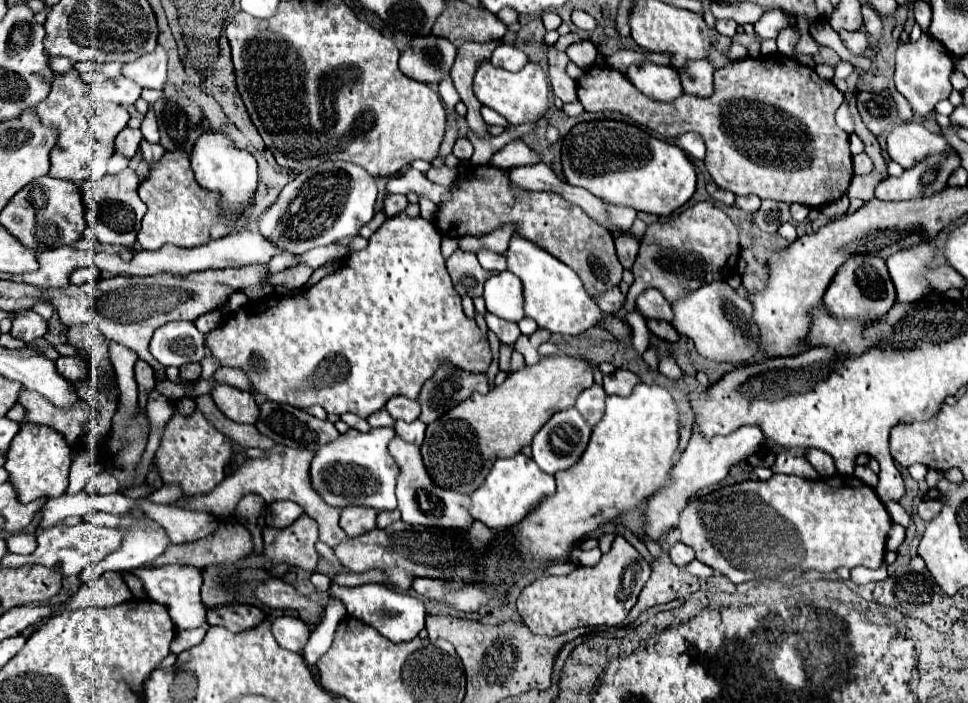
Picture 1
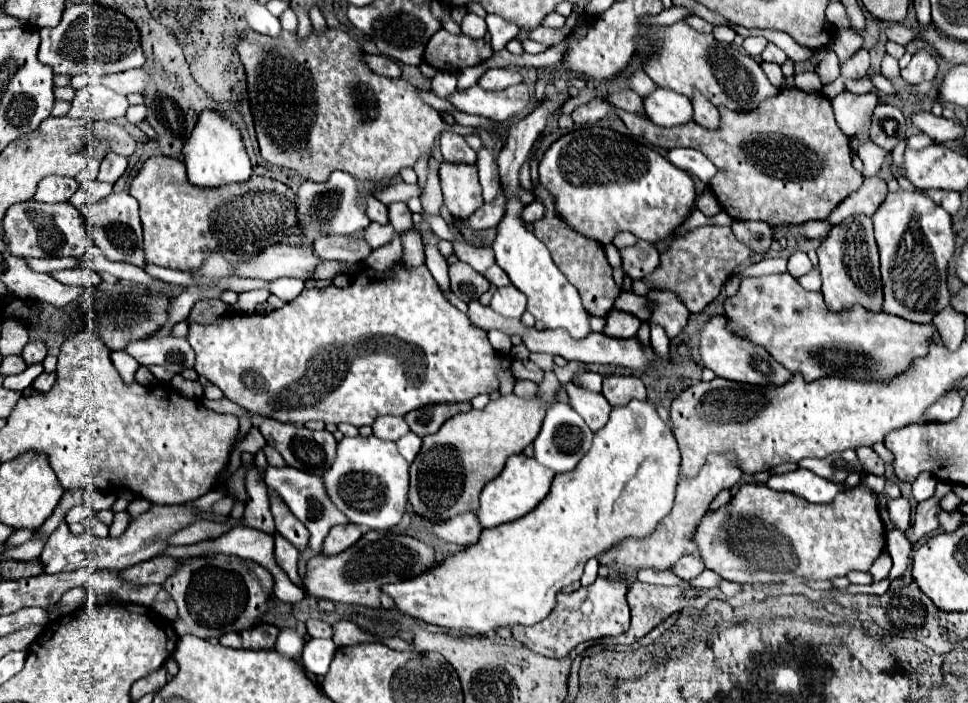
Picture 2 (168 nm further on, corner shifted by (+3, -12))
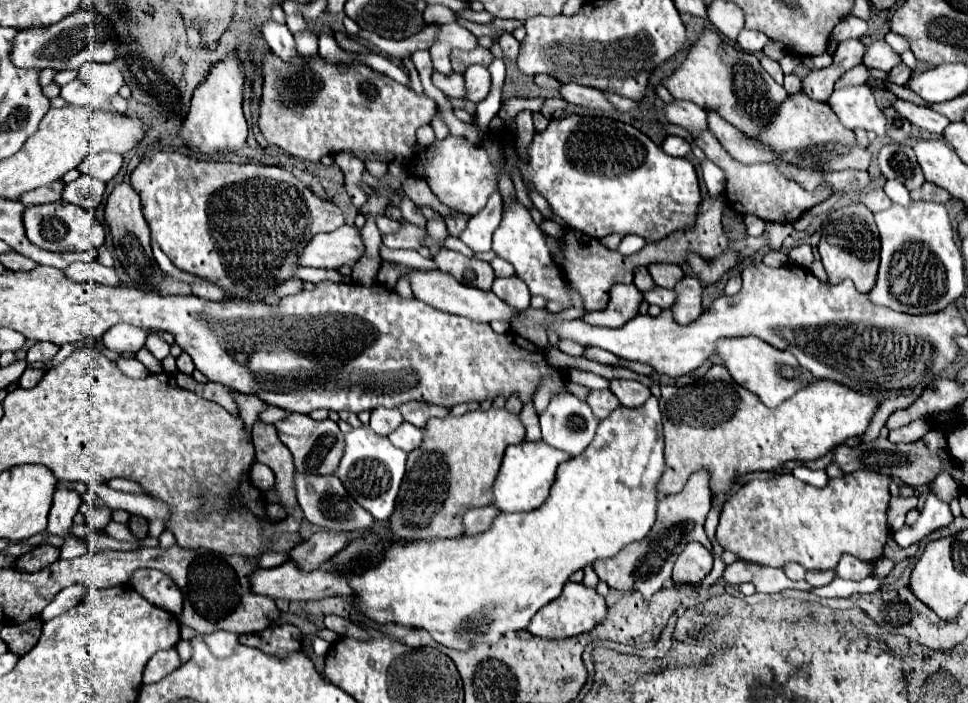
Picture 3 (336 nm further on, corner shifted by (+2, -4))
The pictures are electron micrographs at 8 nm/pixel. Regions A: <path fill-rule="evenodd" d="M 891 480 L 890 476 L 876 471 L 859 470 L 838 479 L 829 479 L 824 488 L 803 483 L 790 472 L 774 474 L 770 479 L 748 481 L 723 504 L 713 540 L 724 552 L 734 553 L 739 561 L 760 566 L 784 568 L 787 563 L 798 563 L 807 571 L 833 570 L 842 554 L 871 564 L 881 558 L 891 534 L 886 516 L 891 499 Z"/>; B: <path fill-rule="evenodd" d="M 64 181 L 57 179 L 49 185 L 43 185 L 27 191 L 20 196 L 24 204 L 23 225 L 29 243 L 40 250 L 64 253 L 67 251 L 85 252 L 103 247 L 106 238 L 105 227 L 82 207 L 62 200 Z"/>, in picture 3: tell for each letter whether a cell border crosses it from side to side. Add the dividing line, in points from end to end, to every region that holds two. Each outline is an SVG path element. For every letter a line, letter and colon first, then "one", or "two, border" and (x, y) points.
A: one
B: two, border (61, 200), (43, 203), (25, 206)

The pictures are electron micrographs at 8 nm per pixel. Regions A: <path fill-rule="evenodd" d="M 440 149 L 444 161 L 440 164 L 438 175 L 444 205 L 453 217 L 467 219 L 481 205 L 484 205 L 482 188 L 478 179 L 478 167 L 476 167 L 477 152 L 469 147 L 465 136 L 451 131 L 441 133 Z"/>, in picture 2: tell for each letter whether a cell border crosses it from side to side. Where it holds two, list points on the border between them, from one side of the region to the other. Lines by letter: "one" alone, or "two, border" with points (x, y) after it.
A: two, border (444, 160), (460, 162), (475, 164)

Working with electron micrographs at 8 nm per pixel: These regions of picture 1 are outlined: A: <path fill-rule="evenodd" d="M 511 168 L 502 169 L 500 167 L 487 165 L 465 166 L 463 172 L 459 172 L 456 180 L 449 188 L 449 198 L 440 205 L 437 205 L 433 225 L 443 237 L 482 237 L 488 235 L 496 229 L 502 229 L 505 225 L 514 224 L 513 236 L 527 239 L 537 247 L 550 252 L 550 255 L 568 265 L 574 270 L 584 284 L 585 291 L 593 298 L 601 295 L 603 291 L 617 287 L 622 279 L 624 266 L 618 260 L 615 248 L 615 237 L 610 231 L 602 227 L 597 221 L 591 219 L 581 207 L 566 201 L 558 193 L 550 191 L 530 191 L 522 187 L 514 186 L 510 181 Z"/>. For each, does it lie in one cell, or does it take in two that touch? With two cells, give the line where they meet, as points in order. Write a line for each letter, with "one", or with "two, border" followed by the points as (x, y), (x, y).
A: one

